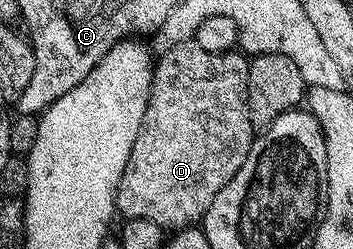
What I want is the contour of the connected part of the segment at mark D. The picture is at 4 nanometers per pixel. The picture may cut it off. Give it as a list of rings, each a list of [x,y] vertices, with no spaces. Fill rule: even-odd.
[[[194,40],[182,41],[154,62],[151,94],[141,131],[133,143],[129,163],[118,181],[116,210],[124,218],[136,217],[157,223],[164,231],[178,231],[202,222],[209,203],[237,175],[257,133],[251,127],[247,106],[248,58],[242,52],[205,51]]]

